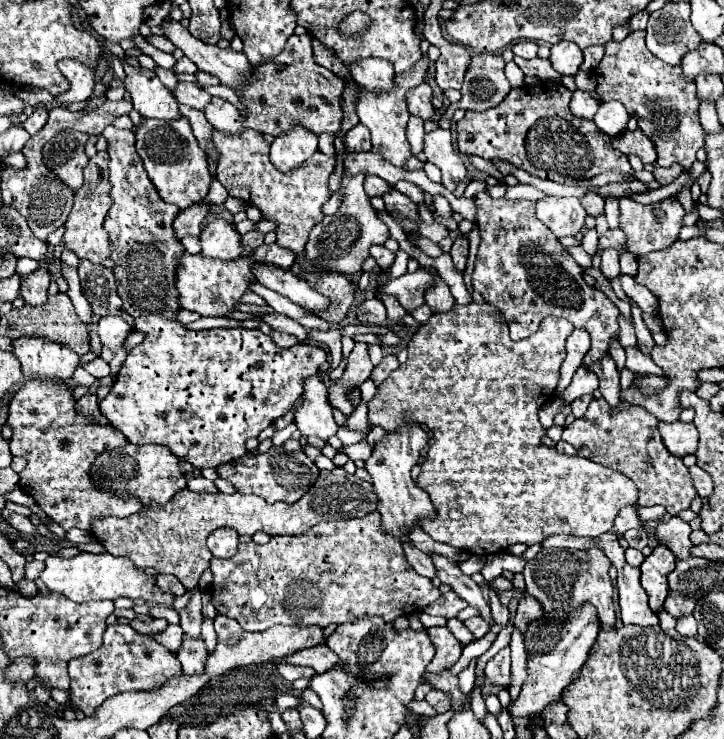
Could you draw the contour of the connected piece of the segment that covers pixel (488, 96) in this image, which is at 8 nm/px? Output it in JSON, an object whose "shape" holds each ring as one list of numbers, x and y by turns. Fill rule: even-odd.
{"shape":[[472,54,472,62,460,90,462,100,452,104,452,108,484,112,500,104,512,88,504,76,504,66,506,62,500,54]]}

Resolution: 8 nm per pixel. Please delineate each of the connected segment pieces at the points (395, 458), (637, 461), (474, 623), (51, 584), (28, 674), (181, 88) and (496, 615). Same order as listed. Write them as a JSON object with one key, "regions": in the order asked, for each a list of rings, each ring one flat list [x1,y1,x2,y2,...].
{"regions":[[[406,422,396,432,386,432,380,442,376,442,372,456,366,460,366,470,372,476,370,482,374,486,374,492,378,496,378,512,382,514,382,526,386,532,392,532,402,542,408,542,408,536,404,530,410,526,416,526,420,518,434,518,436,510,422,488,416,486,416,482,410,478,412,466,418,464,420,450,426,446,428,436,416,422]],[[595,398,582,418,576,418,572,426,564,428,562,440,572,444,580,456,628,476,638,488,638,506,660,504,676,516,680,510,690,508,690,502,696,498,688,468,660,440,658,418,640,406,630,406,610,415,605,399]],[[476,616,476,618,468,618,464,624,468,626,468,630,470,630,476,638,482,638,482,636,490,630,490,624,488,624,484,618,480,618,480,616]],[[80,552,72,558,54,558,46,560,46,570,42,572,42,582,48,590,64,594,72,602,86,602,86,600,116,600,120,596,126,598,144,598,146,602,163,604,171,607,174,596,162,592,155,584,152,588,152,576,144,570,136,568,130,558,116,558,112,554,90,554]],[[20,658,20,660,14,660,12,666,6,670,8,674,8,680,16,680,16,682,28,682,30,678,34,678,34,664,32,660,28,658]],[[178,82,176,88,172,90,172,96,176,98,178,104,186,104,186,106,192,106,196,110,204,110,206,104,210,102,210,94,206,90,202,90,200,86,190,84,190,82]],[[490,588,490,612,492,612,492,618,500,624,500,626,506,626,508,622,508,608,500,604,500,598,498,598,498,592,494,588]]]}

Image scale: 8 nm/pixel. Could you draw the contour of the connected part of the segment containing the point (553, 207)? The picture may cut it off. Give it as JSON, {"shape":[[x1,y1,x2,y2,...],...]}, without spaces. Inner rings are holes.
{"shape":[[546,196,536,202,536,218,540,218,556,238,576,236,584,226,586,210,578,198]]}

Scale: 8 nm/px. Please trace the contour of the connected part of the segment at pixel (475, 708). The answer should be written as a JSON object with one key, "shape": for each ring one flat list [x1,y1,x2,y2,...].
{"shape":[[478,682,474,684,474,690,470,692,470,696,472,696,472,700,470,700,472,712,474,712,480,720,484,720,484,716,488,714,488,710,486,710,486,704,484,704,484,698,482,698,482,690,480,690]]}

